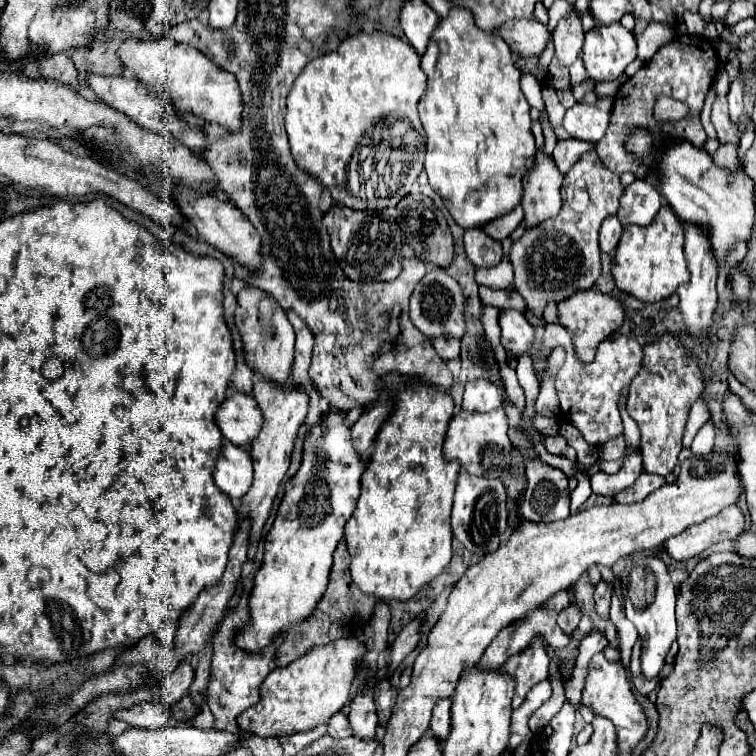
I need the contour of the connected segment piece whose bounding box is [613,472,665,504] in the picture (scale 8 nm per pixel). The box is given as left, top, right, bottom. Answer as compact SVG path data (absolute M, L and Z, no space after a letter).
M643 472L639 476L639 480L635 480L635 484L631 488L627 488L627 492L619 492L619 496L613 496L613 500L619 504L621 504L621 498L623 498L623 502L641 502L643 498L647 498L653 490L661 488L663 484L665 484L663 476Z

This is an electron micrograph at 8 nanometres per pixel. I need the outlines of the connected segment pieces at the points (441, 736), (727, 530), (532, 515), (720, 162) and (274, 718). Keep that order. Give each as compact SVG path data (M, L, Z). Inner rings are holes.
M439 700L437 706L433 708L429 730L437 740L443 742L449 736L449 728L451 728L451 700Z
M733 504L723 508L717 516L693 524L677 536L671 536L663 546L673 560L687 560L701 554L711 544L721 540L735 540L745 528L743 512Z
M527 464L527 490L523 494L521 514L525 520L555 522L569 516L569 488L561 470L545 464Z
M719 142L719 148L713 152L713 162L719 168L725 168L727 172L735 174L739 168L739 142Z
M339 638L331 644L311 648L285 668L275 668L259 688L259 702L237 716L241 732L261 738L279 738L329 722L329 718L347 704L357 674L357 658L365 652L365 644L357 638Z

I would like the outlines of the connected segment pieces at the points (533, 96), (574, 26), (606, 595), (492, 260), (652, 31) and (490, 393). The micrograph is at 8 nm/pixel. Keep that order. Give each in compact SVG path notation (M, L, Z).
M523 74L521 76L521 88L523 88L523 94L525 94L529 106L543 112L545 104L543 104L543 98L541 98L541 84L535 80L535 76Z
M577 10L569 12L559 20L553 40L555 40L555 56L563 66L571 66L583 48L585 30L581 26L581 14Z
M599 580L595 584L595 611L599 614L599 618L609 618L609 604L611 604L611 584L607 584L605 580Z
M481 228L465 230L465 254L477 268L491 268L503 260L501 244L491 240Z
M649 24L643 32L641 38L637 38L637 58L647 62L651 60L651 56L667 42L671 42L675 38L675 30L667 24Z
M487 380L469 382L463 392L463 410L467 412L491 412L501 406L501 390Z

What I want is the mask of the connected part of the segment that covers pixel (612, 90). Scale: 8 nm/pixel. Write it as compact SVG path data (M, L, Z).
M625 74L619 77L615 82L603 82L603 84L597 84L595 86L595 92L597 92L597 96L599 98L605 98L605 96L615 96L617 94L617 90L619 90L619 86L621 86L624 82L626 82L629 77Z

